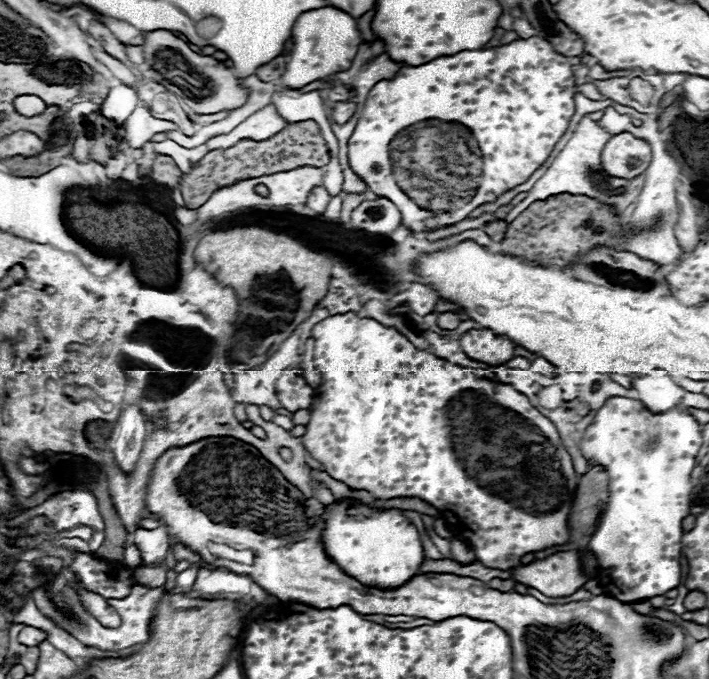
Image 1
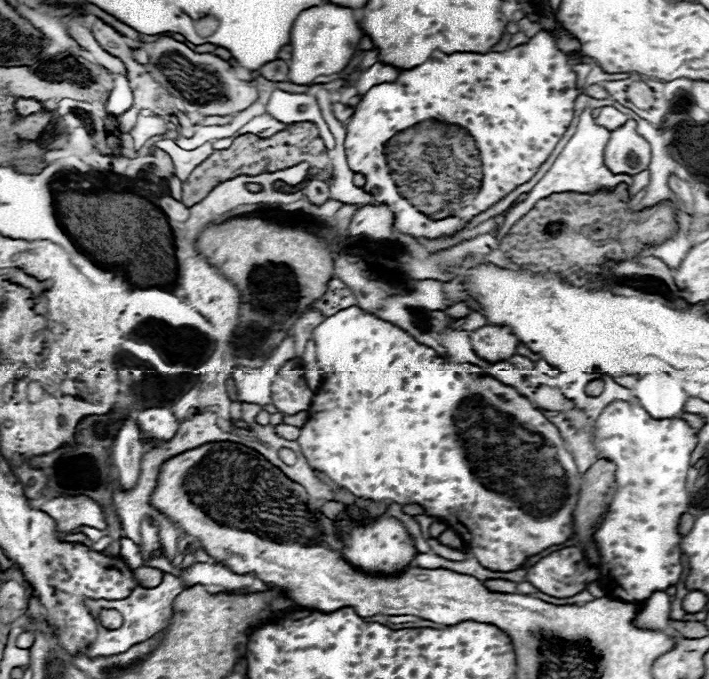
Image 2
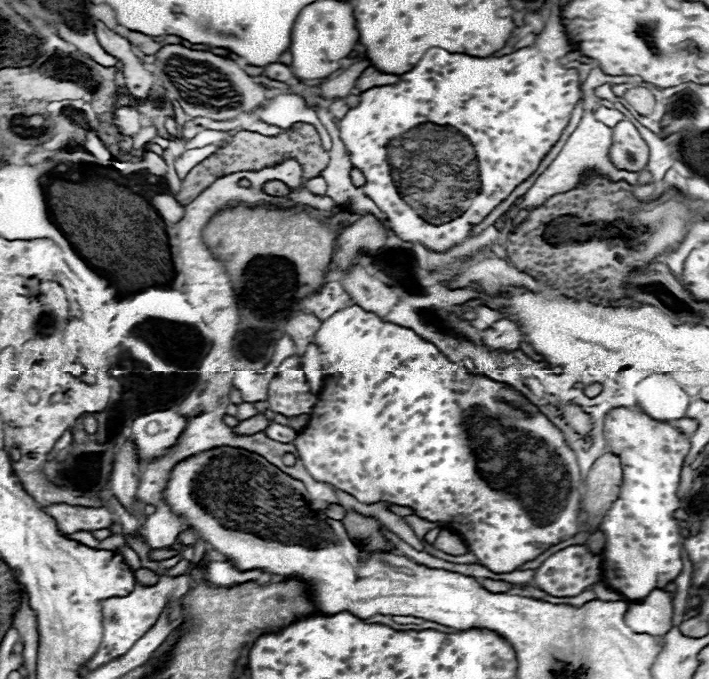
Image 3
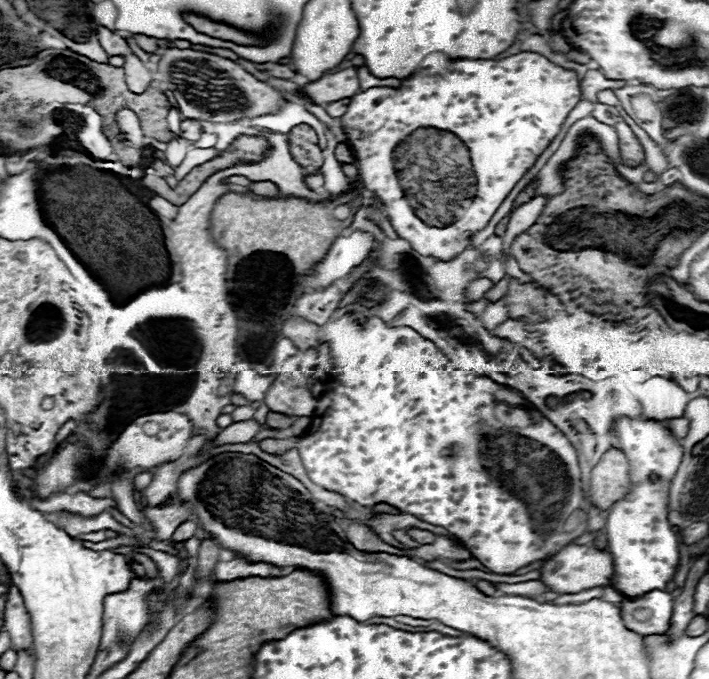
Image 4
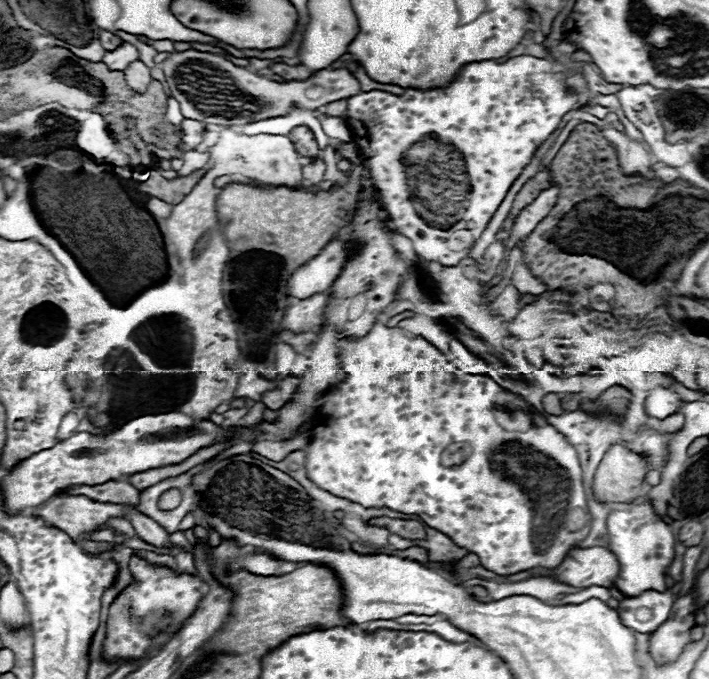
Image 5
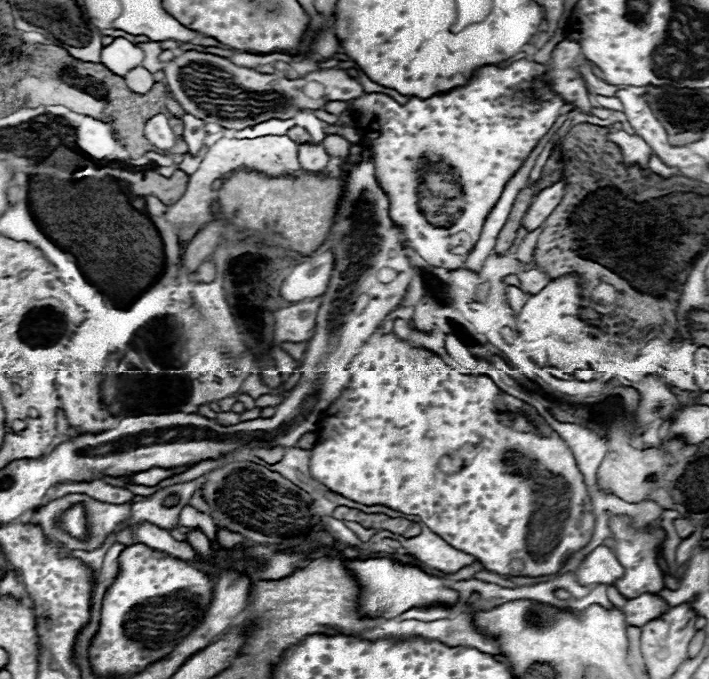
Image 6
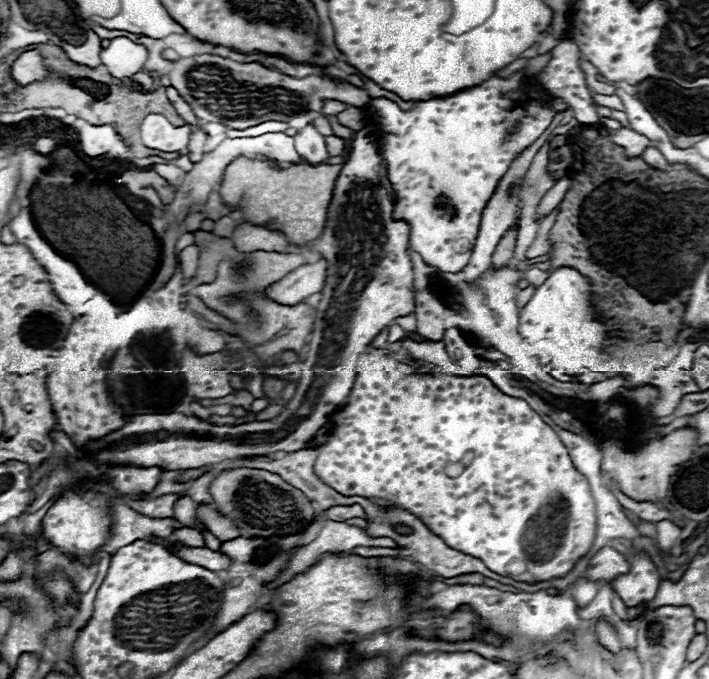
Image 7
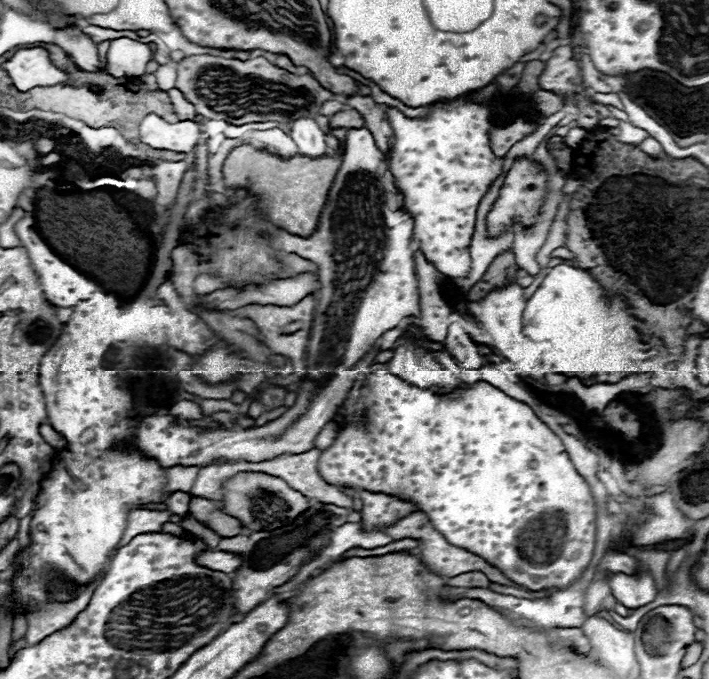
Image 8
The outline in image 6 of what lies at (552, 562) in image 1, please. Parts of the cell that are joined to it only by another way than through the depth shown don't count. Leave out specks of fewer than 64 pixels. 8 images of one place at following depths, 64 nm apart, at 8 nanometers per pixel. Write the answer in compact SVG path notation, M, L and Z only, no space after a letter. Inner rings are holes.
M598 546L588 554L576 570L578 582L582 586L590 584L614 584L624 574L624 566L618 556L608 546Z

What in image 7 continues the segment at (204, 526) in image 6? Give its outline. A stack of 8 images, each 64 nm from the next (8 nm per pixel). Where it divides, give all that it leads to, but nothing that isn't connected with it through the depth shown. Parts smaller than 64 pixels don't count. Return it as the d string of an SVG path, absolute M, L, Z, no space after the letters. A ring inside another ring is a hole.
M182 496L182 498L178 498L178 502L174 502L174 518L180 520L184 526L200 524L196 520L196 504L190 496Z

